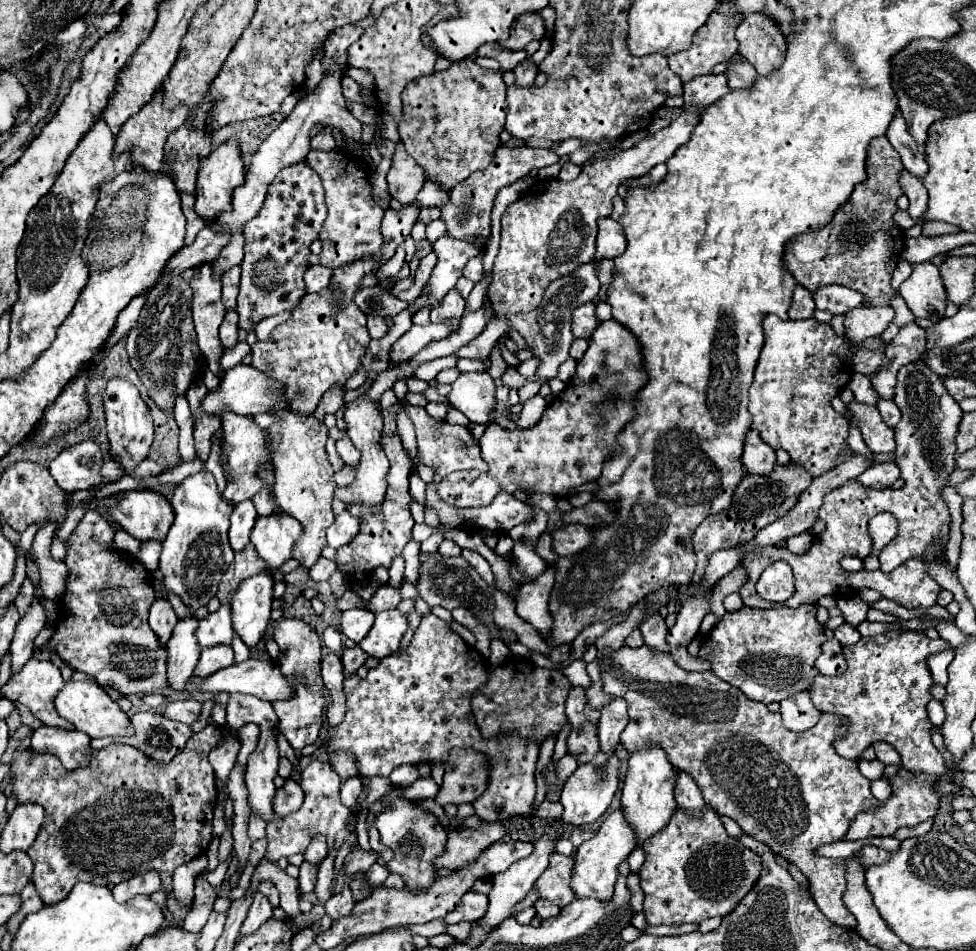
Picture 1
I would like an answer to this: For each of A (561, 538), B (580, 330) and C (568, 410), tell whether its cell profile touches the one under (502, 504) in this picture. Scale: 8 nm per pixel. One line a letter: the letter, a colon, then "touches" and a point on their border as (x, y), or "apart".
A: apart
B: apart
C: touches (467, 507)

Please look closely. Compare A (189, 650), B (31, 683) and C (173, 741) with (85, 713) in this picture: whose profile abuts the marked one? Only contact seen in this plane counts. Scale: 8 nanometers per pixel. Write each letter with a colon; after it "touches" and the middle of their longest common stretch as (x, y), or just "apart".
A: apart
B: touches (58, 712)
C: touches (119, 736)

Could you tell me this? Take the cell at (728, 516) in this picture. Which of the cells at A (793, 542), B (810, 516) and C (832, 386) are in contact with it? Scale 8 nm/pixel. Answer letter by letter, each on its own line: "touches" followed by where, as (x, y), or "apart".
A: apart
B: touches (783, 515)
C: touches (802, 467)

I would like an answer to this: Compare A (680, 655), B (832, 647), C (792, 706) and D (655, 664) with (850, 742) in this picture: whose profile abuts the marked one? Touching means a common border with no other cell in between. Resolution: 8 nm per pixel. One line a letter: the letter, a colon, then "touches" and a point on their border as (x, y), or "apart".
A: apart
B: touches (841, 673)
C: touches (813, 703)
D: touches (842, 736)

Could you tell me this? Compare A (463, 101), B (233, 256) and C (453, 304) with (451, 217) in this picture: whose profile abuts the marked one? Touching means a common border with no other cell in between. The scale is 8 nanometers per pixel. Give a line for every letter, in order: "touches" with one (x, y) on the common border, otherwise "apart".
A: touches (478, 170)
B: apart
C: apart

